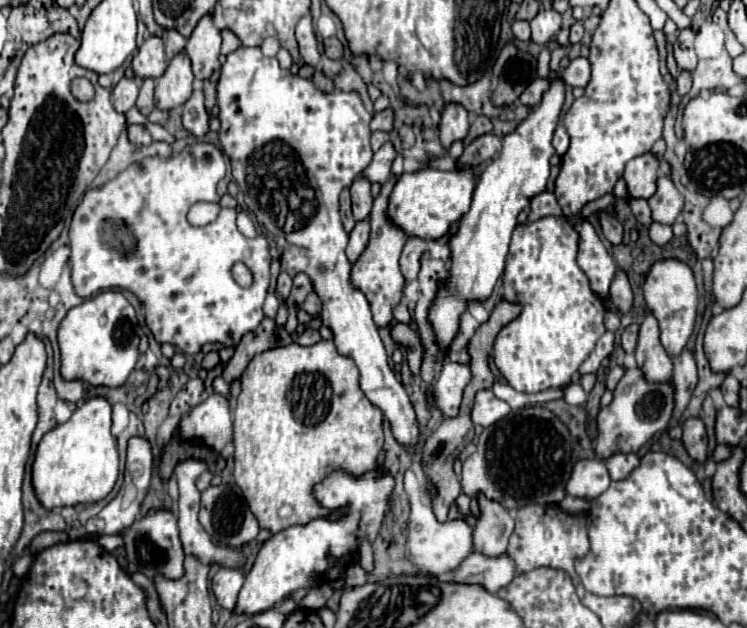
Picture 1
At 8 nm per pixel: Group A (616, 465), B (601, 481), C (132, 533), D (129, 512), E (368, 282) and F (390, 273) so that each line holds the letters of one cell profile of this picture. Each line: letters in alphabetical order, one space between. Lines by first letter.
A
B
C
D
E F

